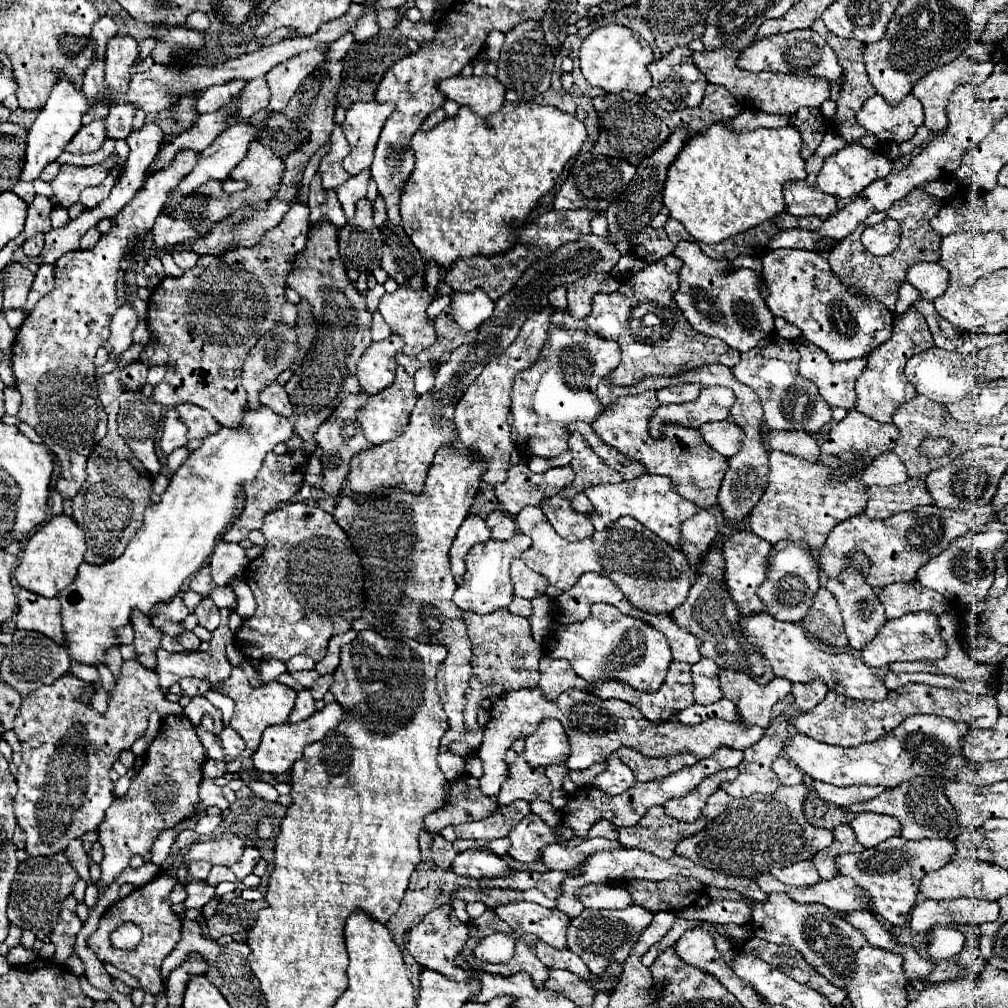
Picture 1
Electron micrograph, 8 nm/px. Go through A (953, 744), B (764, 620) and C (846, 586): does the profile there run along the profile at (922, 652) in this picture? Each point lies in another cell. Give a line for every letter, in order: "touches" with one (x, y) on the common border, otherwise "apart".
A: apart
B: touches (866, 663)
C: touches (873, 636)

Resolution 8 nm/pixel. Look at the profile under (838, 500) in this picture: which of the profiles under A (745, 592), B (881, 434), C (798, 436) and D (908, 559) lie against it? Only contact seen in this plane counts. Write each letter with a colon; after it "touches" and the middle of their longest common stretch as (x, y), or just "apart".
A: touches (758, 536)
B: touches (880, 453)
C: touches (794, 455)
D: touches (835, 525)

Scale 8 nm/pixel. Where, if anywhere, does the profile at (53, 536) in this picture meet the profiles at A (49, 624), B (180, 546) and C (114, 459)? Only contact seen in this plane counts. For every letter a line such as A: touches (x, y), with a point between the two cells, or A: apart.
A: touches (37, 594)
B: touches (72, 581)
C: touches (84, 534)

